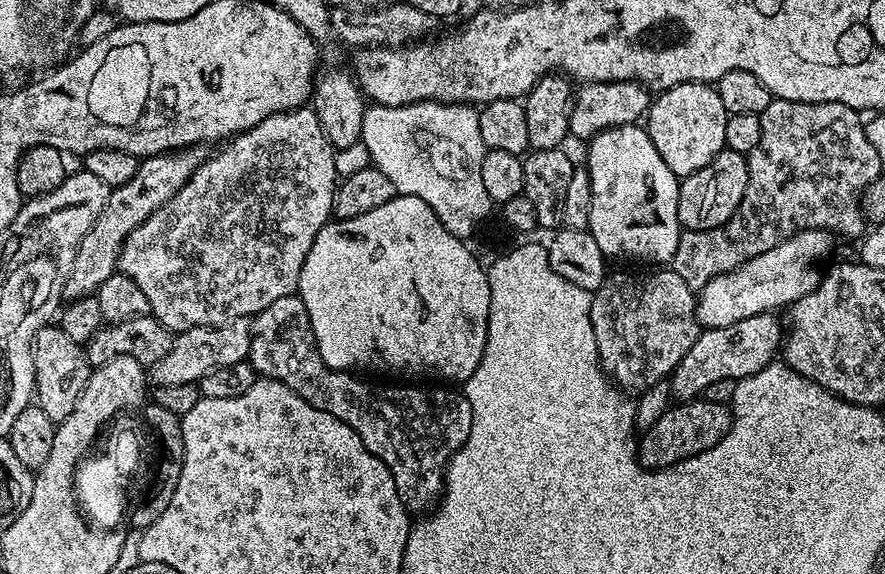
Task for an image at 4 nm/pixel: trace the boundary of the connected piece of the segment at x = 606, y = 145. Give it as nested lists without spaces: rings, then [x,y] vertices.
[[[639,123],[627,124],[626,126],[618,126],[610,130],[602,130],[598,135],[587,141],[588,161],[586,167],[588,177],[590,178],[590,222],[588,223],[589,234],[594,238],[594,242],[598,242],[598,250],[602,250],[602,254],[606,258],[612,256],[621,256],[624,260],[641,260],[644,266],[664,266],[671,261],[674,250],[678,250],[678,238],[681,234],[680,223],[678,222],[678,194],[680,193],[681,177],[674,174],[674,170],[670,170],[670,166],[666,166],[666,162],[662,162],[662,154],[658,154],[654,142],[650,138],[647,127],[641,126]]]

